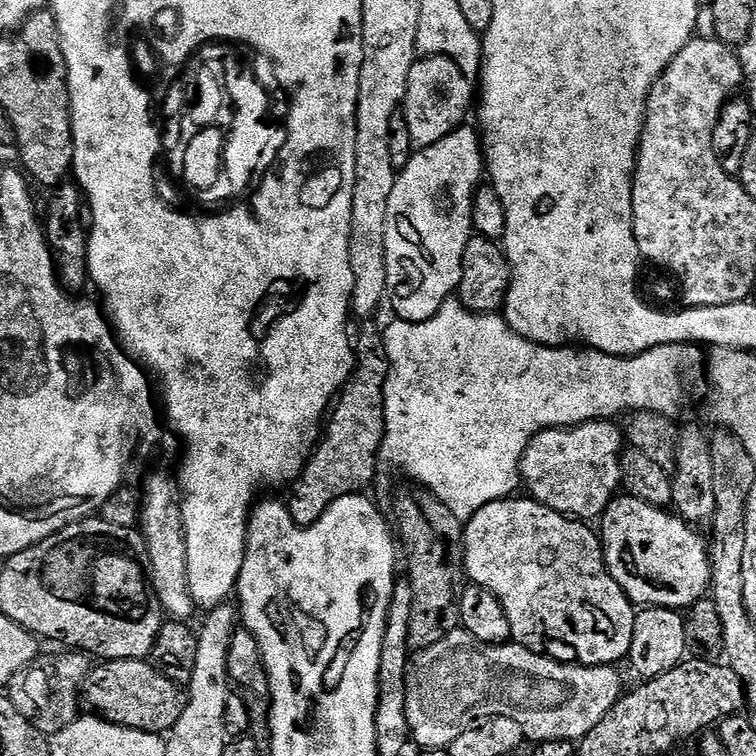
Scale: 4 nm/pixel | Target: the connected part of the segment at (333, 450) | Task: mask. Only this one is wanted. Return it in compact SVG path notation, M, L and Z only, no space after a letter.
M368 328L355 341L356 366L344 383L326 427L300 477L291 485L292 497L287 497L288 513L301 528L319 524L335 506L336 500L352 496L372 484L376 468L381 467L380 448L386 430L386 380L388 358L384 337Z

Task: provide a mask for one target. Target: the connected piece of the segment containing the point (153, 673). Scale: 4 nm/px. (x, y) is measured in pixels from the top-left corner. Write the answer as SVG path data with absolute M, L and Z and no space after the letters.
M105 660L88 673L82 700L93 713L110 723L136 731L167 734L178 722L186 696L181 685L164 675L148 660Z

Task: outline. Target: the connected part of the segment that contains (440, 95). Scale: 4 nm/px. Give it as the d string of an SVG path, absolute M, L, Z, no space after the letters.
M428 56L417 59L411 67L409 82L406 86L404 101L402 105L402 116L404 112L404 124L408 128L408 136L416 143L417 149L426 146L434 146L435 142L442 142L446 134L450 134L455 128L461 127L468 116L468 107L473 107L474 92L472 96L472 82L465 78L462 70L457 64L445 56Z

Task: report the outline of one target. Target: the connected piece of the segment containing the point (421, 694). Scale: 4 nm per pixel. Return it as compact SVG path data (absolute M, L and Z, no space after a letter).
M455 635L434 642L426 650L415 653L408 661L406 674L406 722L413 745L431 750L449 749L464 731L475 728L485 720L496 716L510 718L522 726L529 741L584 739L602 718L616 705L622 695L620 676L615 667L607 664L588 666L586 664L563 664L547 654L537 654L521 644L478 644L471 638L463 638L456 644Z

